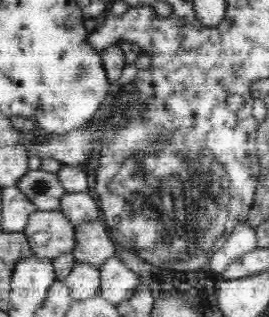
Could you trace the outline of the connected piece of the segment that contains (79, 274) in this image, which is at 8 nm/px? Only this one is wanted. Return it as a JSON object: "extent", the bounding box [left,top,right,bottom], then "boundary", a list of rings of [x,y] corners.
{"extent":[64,262,101,301],"boundary":[[[76,262],[64,283],[70,289],[71,298],[75,301],[98,296],[101,290],[99,269]]]}

